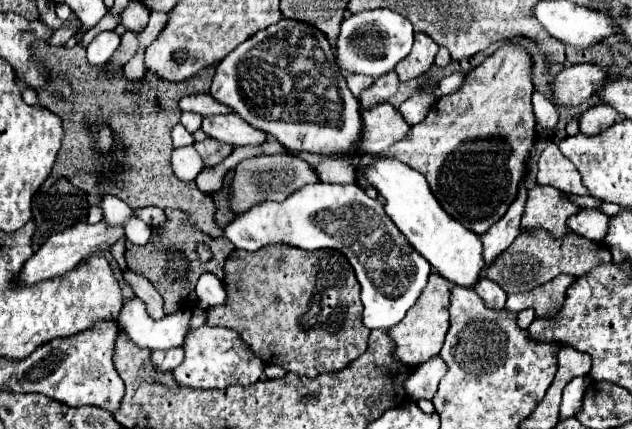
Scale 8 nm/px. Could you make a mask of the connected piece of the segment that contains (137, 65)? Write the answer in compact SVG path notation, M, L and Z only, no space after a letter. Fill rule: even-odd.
M140 50L130 64L124 66L124 76L128 76L128 80L132 80L132 84L138 84L140 80L144 80L144 74L146 74L146 68L142 64L142 56L144 56L144 50Z

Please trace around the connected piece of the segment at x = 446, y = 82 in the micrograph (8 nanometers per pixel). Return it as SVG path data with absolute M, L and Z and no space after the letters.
M459 71L442 78L440 82L440 96L446 96L446 94L451 94L454 90L458 90L462 86L462 80L466 77L466 74Z

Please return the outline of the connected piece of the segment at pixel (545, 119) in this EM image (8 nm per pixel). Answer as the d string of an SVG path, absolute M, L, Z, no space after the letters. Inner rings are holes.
M536 91L532 96L532 106L536 122L554 130L559 122L559 114L550 100Z

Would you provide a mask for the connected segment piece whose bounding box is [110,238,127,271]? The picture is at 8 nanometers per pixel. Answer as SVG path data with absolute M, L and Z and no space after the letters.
M126 238L119 239L110 249L113 257L116 259L121 270L123 271L127 269L127 264L126 264L125 257L124 257L125 241L126 241Z

